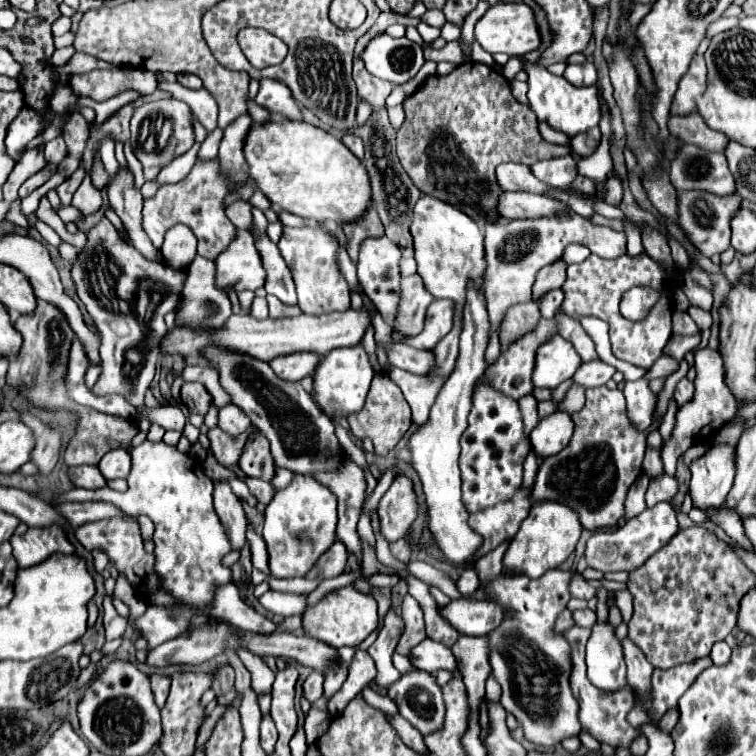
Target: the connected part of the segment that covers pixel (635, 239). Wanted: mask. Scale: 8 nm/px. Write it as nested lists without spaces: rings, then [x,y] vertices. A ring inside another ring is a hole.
[[[623,219],[623,227],[625,227],[625,235],[627,235],[627,253],[639,255],[643,251],[639,229],[633,227],[633,221],[629,221],[629,219]]]

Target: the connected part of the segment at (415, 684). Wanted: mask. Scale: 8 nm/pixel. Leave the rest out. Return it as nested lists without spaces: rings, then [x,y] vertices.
[[[409,671],[389,685],[387,695],[397,703],[399,713],[423,735],[441,727],[445,705],[433,673]]]

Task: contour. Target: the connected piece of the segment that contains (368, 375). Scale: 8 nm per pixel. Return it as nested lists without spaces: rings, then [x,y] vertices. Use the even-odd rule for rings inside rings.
[[[361,345],[333,349],[327,357],[323,357],[323,361],[317,365],[313,373],[313,399],[321,405],[323,413],[329,415],[331,419],[347,417],[363,407],[373,375],[375,371],[371,369],[367,353]]]

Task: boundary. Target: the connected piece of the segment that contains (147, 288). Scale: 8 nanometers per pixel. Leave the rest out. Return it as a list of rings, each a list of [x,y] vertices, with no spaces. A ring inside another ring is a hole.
[[[103,217],[89,233],[89,241],[85,249],[79,251],[77,261],[73,263],[71,275],[77,285],[77,295],[85,303],[89,315],[95,321],[95,327],[99,323],[99,335],[101,335],[101,367],[103,373],[93,387],[93,393],[97,395],[107,395],[107,393],[121,393],[125,395],[133,405],[143,403],[143,395],[149,389],[149,383],[155,375],[157,359],[161,357],[161,333],[163,333],[163,317],[169,311],[175,311],[177,301],[179,301],[179,291],[185,279],[185,271],[177,271],[169,267],[167,263],[151,263],[147,261],[141,253],[137,253],[129,243],[123,243],[111,225],[107,217]]]

